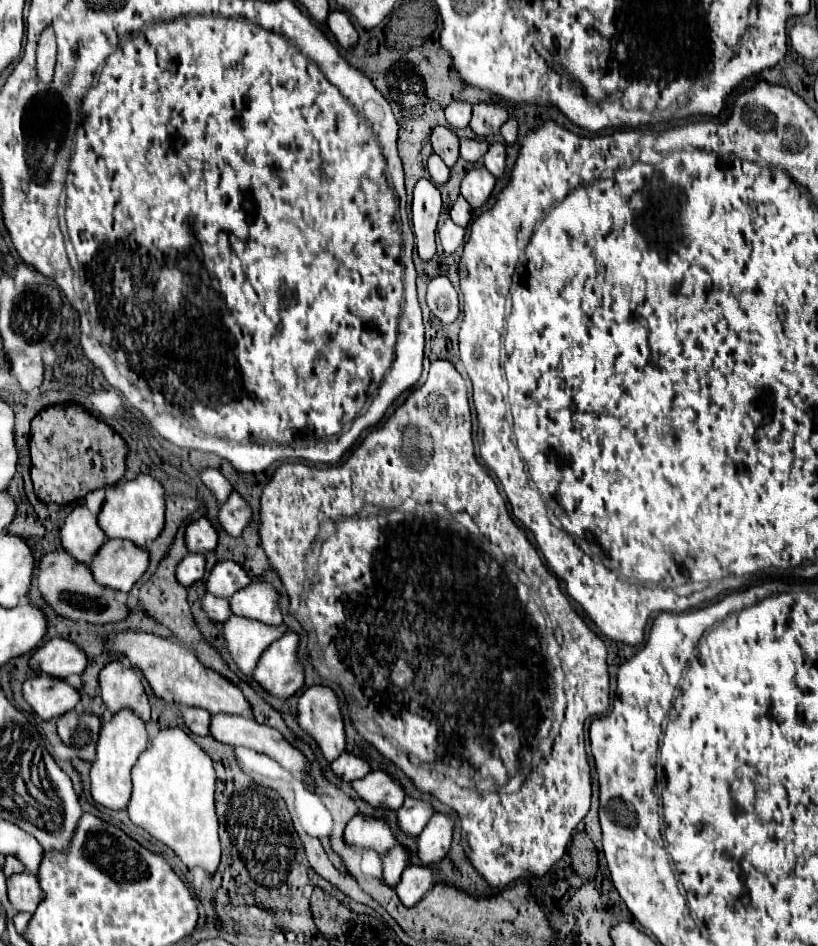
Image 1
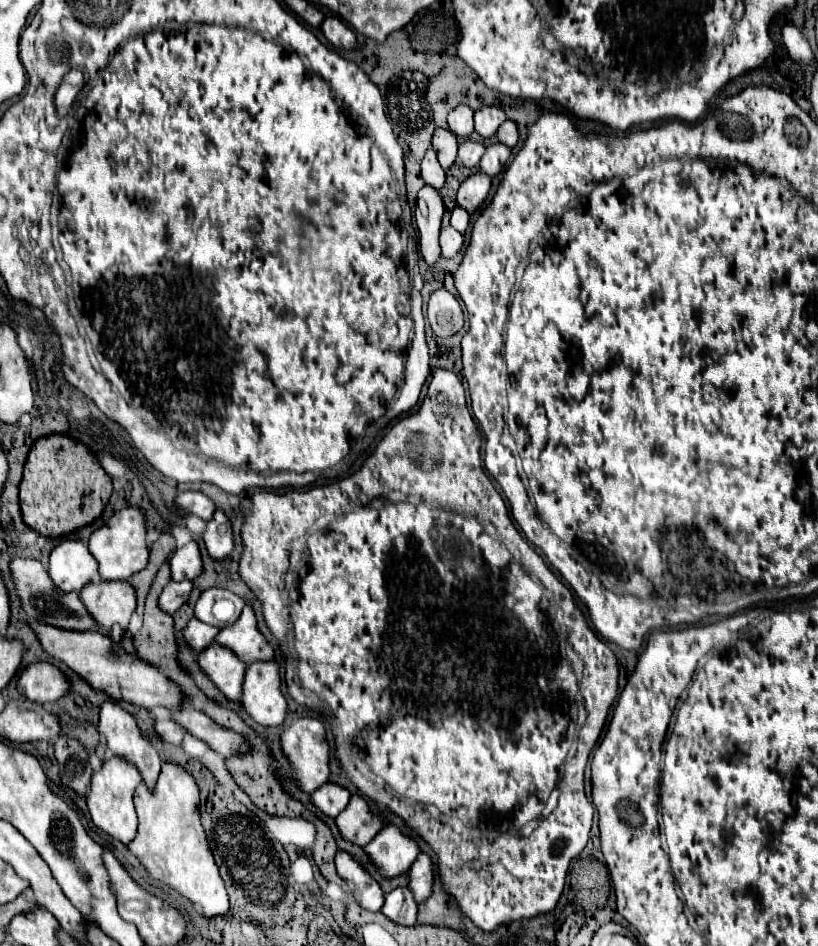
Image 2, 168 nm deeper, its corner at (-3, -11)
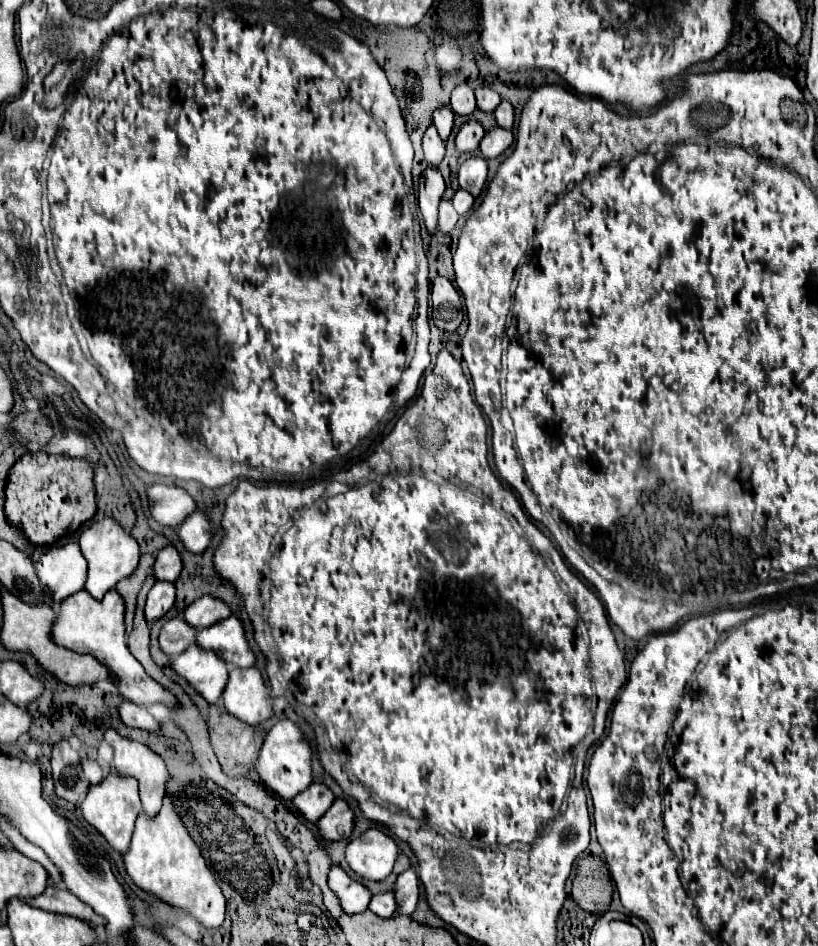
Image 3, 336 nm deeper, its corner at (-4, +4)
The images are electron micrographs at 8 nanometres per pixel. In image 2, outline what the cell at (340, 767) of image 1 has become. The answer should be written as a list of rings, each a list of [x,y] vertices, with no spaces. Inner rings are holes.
[[[325,783],[323,787],[319,787],[311,793],[309,801],[321,815],[337,817],[345,809],[345,805],[349,803],[349,797],[351,795],[347,789],[333,785],[333,783]]]

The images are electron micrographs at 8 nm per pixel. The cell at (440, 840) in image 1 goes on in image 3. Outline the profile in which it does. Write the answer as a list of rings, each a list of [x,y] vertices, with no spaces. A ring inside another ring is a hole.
[[[410,864],[408,870],[404,870],[396,880],[396,898],[398,898],[398,912],[410,916],[416,910],[418,898],[420,898],[420,878],[416,874],[414,864]]]

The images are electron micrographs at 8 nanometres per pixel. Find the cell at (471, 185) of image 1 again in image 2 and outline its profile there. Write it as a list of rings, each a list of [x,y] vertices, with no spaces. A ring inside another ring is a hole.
[[[475,173],[461,183],[457,191],[457,203],[469,213],[475,213],[477,207],[481,207],[483,201],[487,199],[489,189],[491,189],[491,177],[483,173]]]

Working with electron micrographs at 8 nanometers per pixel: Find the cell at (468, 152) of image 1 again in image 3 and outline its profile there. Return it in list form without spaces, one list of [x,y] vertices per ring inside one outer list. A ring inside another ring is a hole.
[[[474,120],[466,122],[456,134],[456,148],[460,152],[474,152],[478,150],[478,144],[482,138],[484,138],[484,128]]]

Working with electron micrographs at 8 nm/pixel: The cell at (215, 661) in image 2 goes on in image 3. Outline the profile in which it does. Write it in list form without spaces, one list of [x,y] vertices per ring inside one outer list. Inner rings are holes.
[[[192,644],[188,650],[172,658],[172,668],[184,676],[208,704],[220,700],[228,684],[228,664],[216,652]]]

